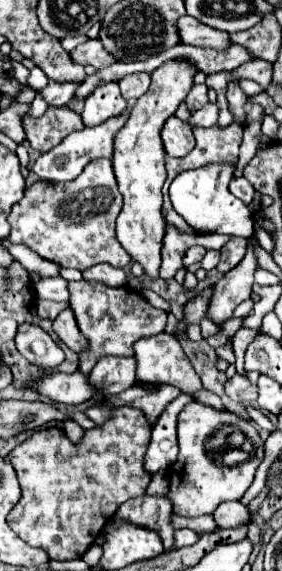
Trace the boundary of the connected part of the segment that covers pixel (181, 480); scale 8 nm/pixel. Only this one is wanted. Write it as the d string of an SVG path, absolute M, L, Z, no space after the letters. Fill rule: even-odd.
M196 402L186 404L182 408L182 412L178 414L178 446L180 446L178 460L168 470L168 482L170 482L168 500L172 502L174 512L184 518L212 514L222 502L240 500L244 496L244 492L248 490L248 486L252 484L254 474L256 474L256 470L262 462L262 456L264 456L262 440L250 422L238 418L234 412L216 412L214 408L208 408L208 406L202 406ZM224 424L238 426L246 434L246 438L252 440L254 450L252 450L252 458L248 462L238 464L238 466L224 466L208 456L206 442Z

